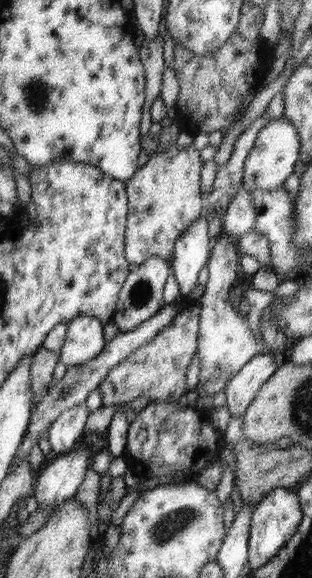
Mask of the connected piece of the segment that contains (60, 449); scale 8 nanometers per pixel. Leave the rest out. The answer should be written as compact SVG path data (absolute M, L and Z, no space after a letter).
M84 402L57 417L48 429L51 450L61 455L70 452L70 448L74 448L74 444L84 434L84 424L88 414L90 411Z

